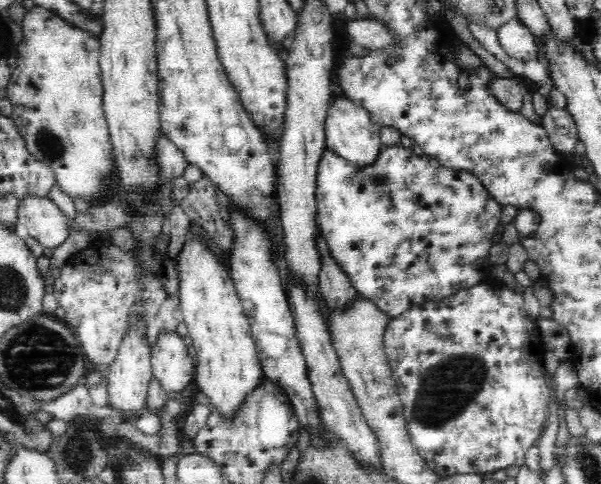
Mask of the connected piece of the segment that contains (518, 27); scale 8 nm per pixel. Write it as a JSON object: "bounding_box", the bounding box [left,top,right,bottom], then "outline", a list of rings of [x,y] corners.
{"bounding_box":[495,18,538,61],"outline":[[[517,18],[500,23],[495,32],[500,46],[511,57],[523,61],[538,56],[534,37]]]}

